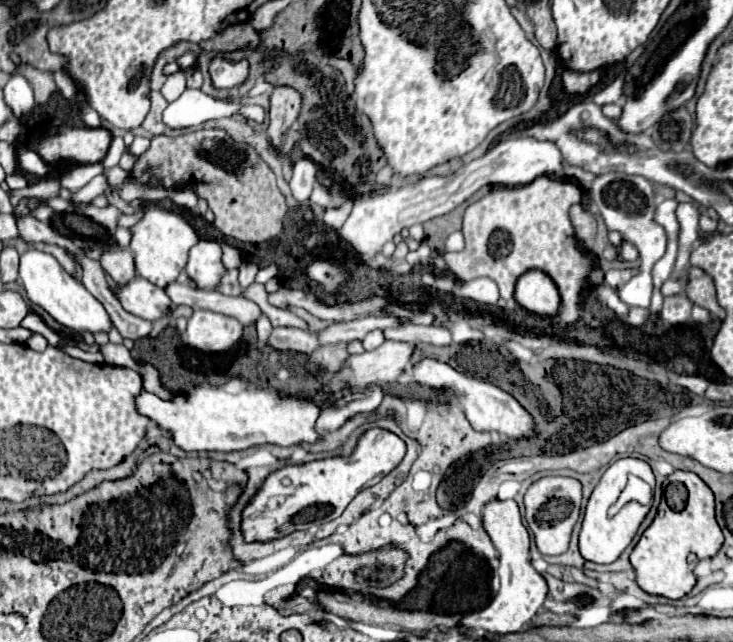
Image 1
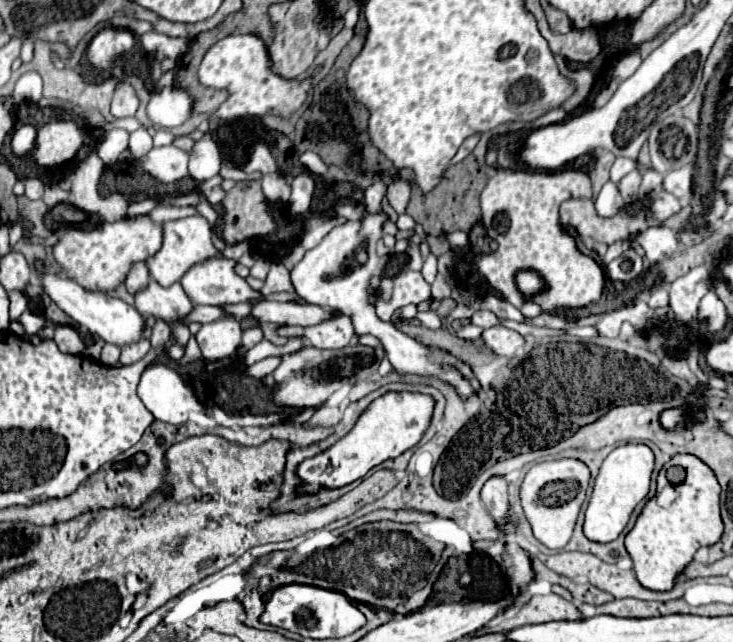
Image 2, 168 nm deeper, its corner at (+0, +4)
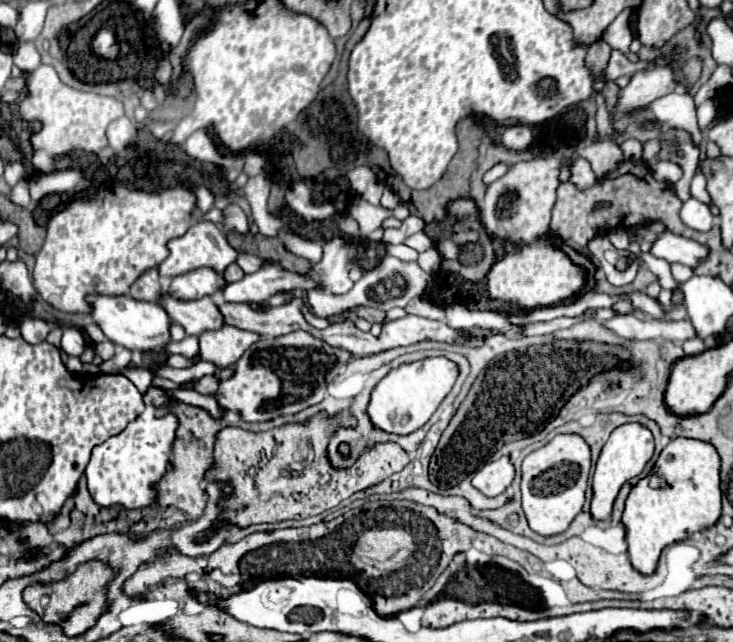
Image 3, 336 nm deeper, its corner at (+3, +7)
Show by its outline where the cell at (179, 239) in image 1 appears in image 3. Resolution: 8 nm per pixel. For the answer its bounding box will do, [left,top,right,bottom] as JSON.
[158,221,236,277]

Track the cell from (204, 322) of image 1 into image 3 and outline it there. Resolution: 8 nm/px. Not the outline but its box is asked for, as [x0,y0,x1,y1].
[200,325,260,369]

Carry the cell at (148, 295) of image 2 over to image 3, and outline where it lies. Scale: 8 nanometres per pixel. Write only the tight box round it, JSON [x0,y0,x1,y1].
[160,293,224,335]

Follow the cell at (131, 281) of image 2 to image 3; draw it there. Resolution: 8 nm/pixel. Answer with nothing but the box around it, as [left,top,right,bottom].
[130,269,164,301]

